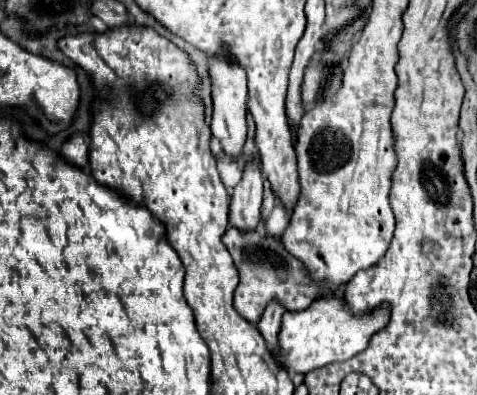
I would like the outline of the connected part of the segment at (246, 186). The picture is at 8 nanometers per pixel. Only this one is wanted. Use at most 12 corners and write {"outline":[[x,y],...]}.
{"outline":[[259,156],[245,164],[231,196],[229,220],[255,230],[261,220]]}

